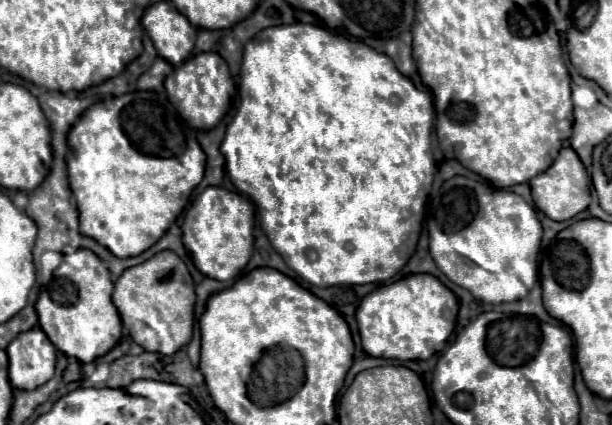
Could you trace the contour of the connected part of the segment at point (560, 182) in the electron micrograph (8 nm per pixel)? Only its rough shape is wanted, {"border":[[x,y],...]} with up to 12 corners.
{"border":[[572,148],[530,180],[532,200],[552,220],[590,204],[590,180]]}

